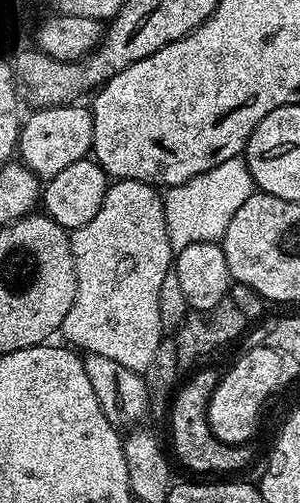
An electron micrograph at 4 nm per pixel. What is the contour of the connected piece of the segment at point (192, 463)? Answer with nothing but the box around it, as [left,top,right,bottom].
[167,368,253,472]

